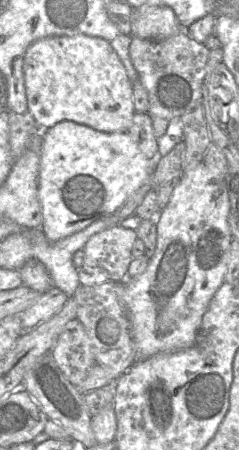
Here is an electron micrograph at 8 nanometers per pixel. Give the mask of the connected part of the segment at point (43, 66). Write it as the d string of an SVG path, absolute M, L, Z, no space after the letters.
M74 35L40 39L26 50L23 71L28 111L40 128L70 120L102 132L124 132L132 124L132 82L110 42L103 38Z

